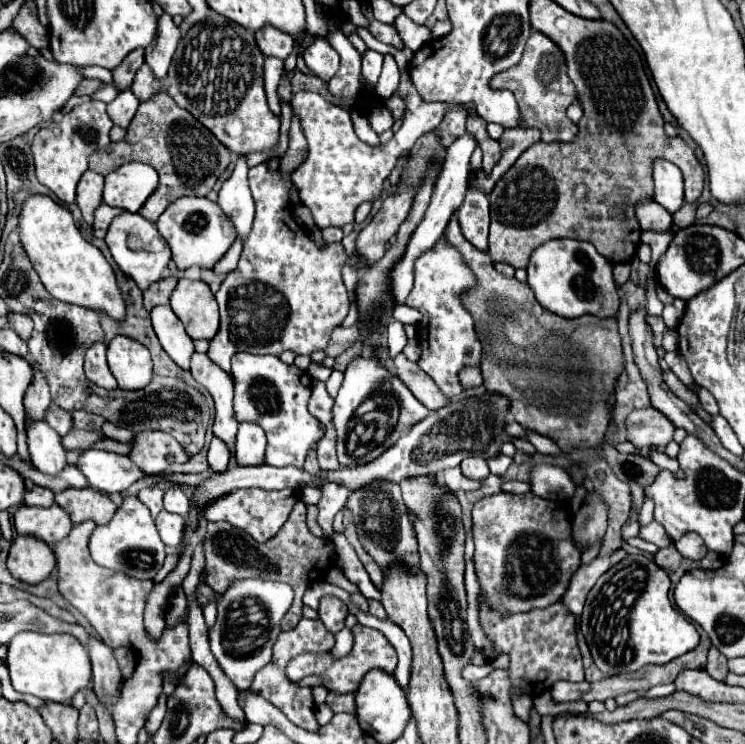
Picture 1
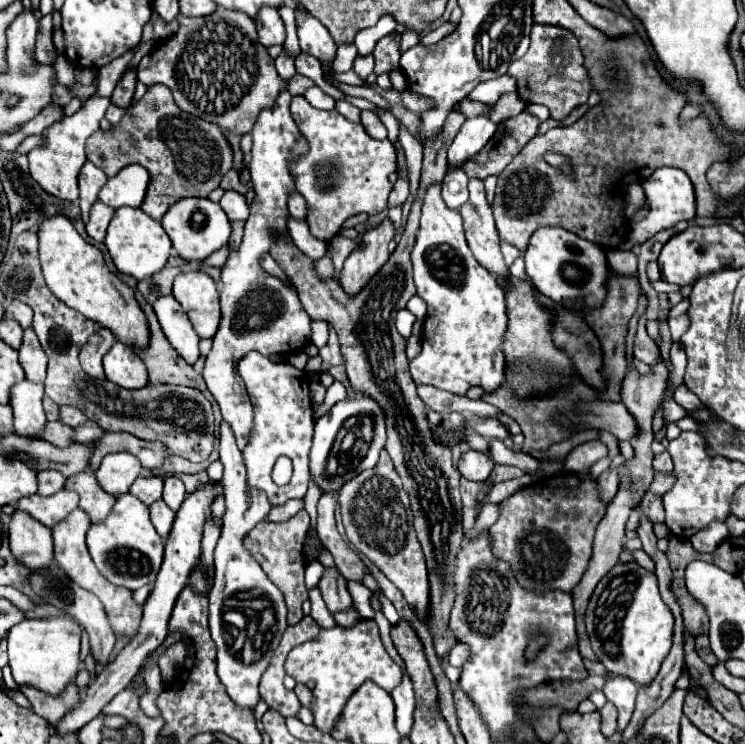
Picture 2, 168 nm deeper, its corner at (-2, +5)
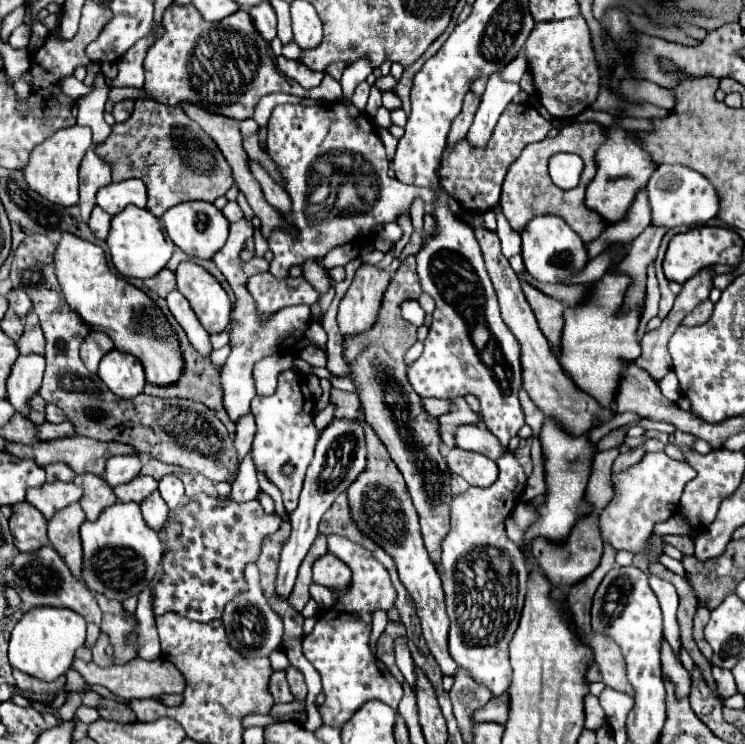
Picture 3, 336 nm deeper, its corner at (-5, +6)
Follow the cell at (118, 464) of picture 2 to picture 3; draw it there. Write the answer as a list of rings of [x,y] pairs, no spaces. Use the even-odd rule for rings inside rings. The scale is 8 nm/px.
[[[112,456],[106,464],[106,482],[114,488],[118,484],[126,484],[130,480],[134,480],[140,474],[140,458],[138,456]]]

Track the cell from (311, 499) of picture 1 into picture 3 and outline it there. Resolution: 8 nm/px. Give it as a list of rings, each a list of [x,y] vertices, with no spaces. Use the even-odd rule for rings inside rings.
[[[202,492],[192,496],[190,500],[184,500],[176,510],[170,510],[168,522],[160,530],[162,544],[164,544],[164,556],[162,556],[164,574],[152,590],[154,616],[162,616],[164,612],[174,612],[194,622],[220,620],[224,606],[232,602],[236,594],[248,590],[244,580],[244,568],[250,562],[258,560],[264,536],[274,534],[280,528],[280,524],[282,524],[282,518],[278,514],[266,514],[258,500],[240,504],[232,500],[212,498]]]

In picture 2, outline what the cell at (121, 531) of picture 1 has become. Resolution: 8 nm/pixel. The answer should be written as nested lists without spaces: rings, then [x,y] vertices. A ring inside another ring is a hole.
[[[125,493],[117,499],[113,513],[109,513],[109,517],[103,523],[91,525],[91,529],[87,531],[87,547],[97,569],[113,585],[135,591],[155,581],[161,561],[163,561],[165,543],[161,537],[157,537],[157,531],[153,529],[149,507],[137,501],[137,497],[131,497],[129,493]]]

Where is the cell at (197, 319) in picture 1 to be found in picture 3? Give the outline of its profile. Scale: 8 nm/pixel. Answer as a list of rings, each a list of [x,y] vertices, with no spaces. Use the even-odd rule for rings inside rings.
[[[180,262],[176,268],[178,290],[186,296],[198,320],[210,334],[226,330],[232,304],[220,282],[194,262]]]

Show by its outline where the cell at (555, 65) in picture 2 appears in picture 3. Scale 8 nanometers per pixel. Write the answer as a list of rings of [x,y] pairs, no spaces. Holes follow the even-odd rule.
[[[581,14],[572,18],[556,20],[556,22],[538,22],[526,40],[524,52],[528,56],[528,66],[530,66],[530,72],[534,78],[536,94],[538,94],[542,106],[554,118],[558,118],[558,120],[576,118],[582,110],[586,110],[594,104],[598,90],[600,90],[600,70],[598,70],[598,62],[594,58],[590,30]]]

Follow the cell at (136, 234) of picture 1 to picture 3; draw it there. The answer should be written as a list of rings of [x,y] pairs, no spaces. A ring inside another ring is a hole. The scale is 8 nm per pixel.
[[[126,206],[120,214],[112,218],[112,228],[106,238],[106,244],[112,254],[114,268],[126,278],[152,278],[156,276],[166,262],[172,258],[174,244],[166,236],[160,218],[156,218],[150,210],[138,206]]]

